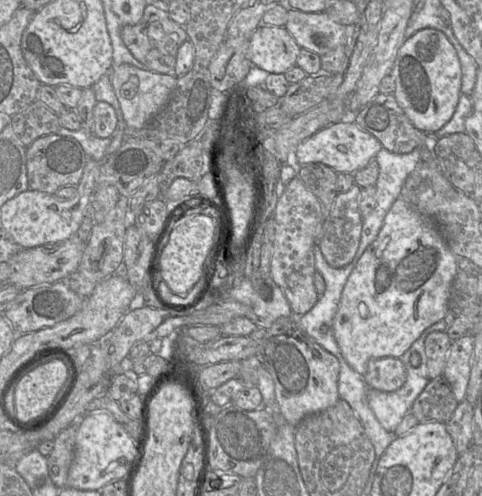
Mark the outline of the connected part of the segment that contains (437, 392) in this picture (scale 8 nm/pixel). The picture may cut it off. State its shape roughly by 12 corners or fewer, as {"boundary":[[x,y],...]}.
{"boundary":[[443,376],[429,380],[410,413],[446,424],[458,402]]}

